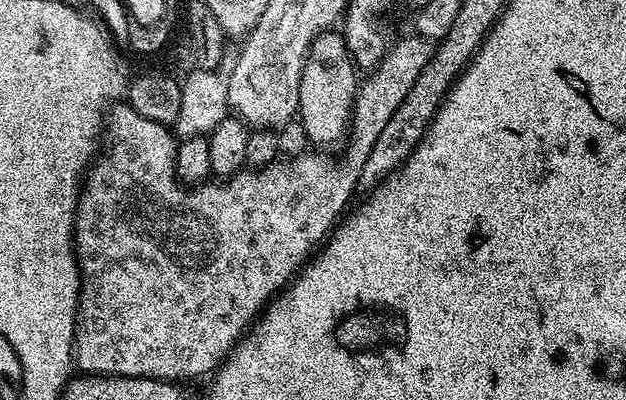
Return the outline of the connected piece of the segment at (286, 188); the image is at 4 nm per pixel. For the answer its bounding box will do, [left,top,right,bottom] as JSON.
[74,36,434,380]

